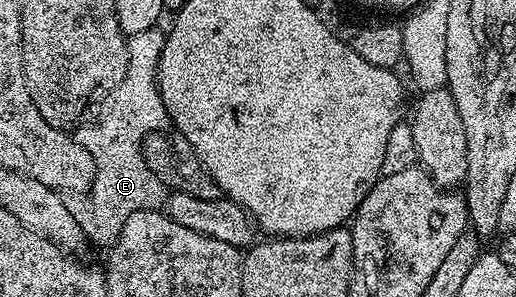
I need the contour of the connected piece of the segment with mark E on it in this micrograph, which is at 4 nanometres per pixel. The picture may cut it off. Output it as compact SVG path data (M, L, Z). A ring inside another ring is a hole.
M154 25L128 38L126 74L99 107L100 123L83 139L96 169L92 186L85 193L67 199L70 216L78 220L85 239L103 248L111 247L118 240L122 224L126 224L134 212L160 210L166 202L166 187L148 167L143 147L149 136L163 131L170 122L160 87L156 85L156 64L166 37L160 29Z

